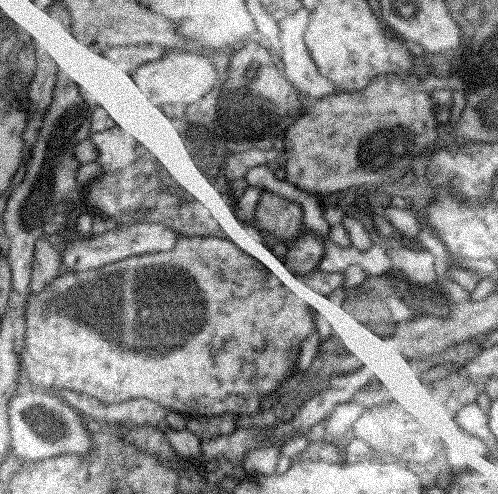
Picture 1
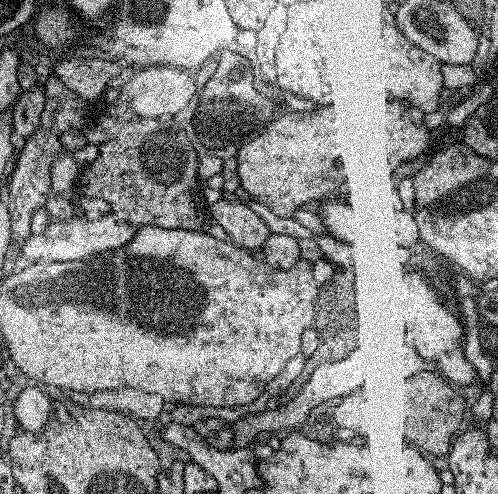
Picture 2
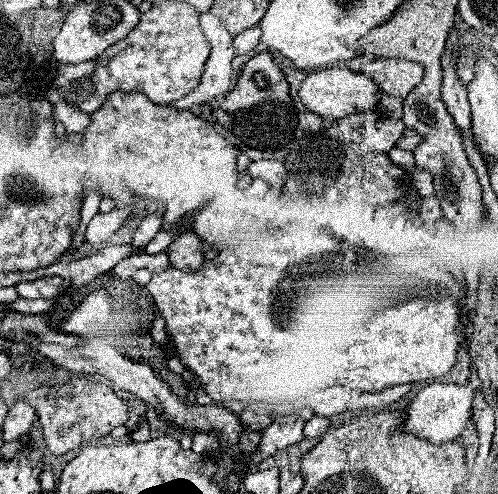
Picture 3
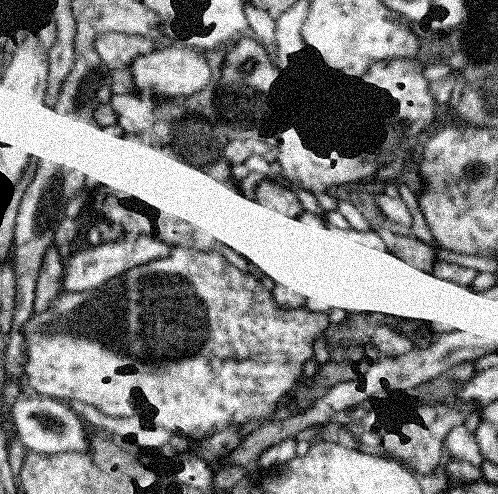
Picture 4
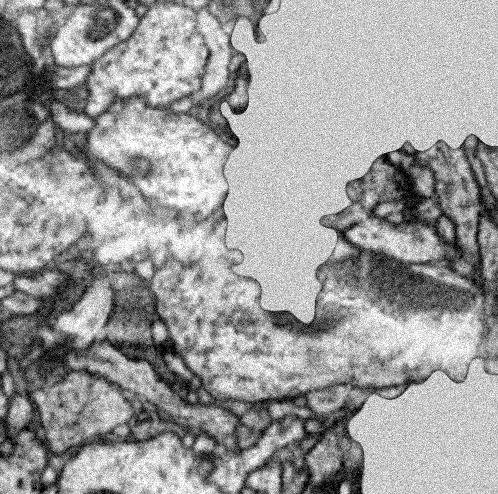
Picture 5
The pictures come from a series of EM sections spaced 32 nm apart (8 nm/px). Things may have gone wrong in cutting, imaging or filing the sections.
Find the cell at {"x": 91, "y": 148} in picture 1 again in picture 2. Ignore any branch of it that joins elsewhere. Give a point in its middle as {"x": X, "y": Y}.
{"x": 72, "y": 140}

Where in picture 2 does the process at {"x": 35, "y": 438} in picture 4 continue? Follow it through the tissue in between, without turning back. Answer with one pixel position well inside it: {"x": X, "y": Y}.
{"x": 33, "y": 407}

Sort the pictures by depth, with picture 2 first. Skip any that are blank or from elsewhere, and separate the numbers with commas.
2, 5, 3, 4, 1

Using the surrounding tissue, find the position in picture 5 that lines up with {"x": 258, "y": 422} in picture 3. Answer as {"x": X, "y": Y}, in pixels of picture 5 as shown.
{"x": 259, "y": 420}

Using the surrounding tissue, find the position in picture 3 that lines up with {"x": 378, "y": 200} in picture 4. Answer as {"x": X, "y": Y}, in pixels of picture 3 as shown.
{"x": 116, "y": 217}

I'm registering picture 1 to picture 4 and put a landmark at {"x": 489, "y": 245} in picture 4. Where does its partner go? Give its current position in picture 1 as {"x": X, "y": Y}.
{"x": 495, "y": 249}

